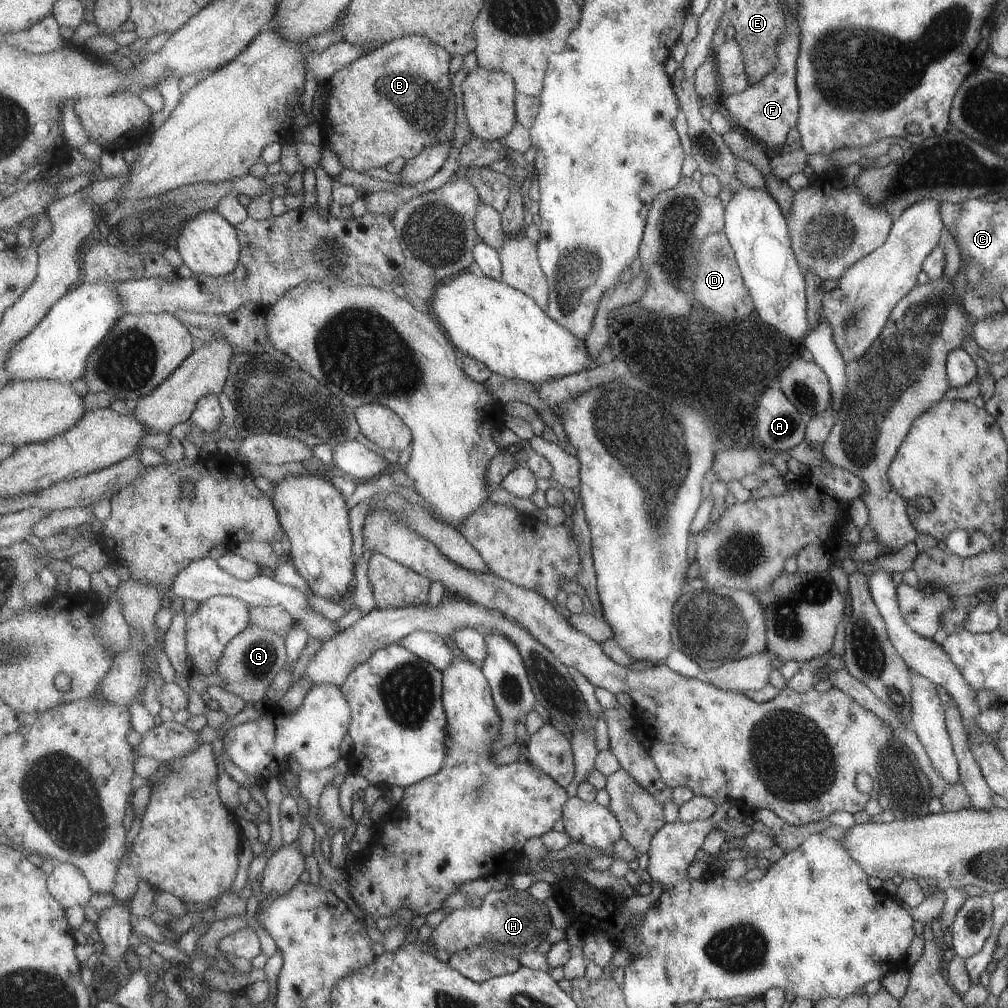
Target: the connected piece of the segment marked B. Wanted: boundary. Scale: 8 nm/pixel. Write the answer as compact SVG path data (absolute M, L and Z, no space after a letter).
M405 35L384 44L382 47L336 71L328 82L329 98L325 100L324 124L327 126L325 131L327 144L339 155L344 168L363 173L365 170L371 170L371 168L387 166L389 162L393 162L399 156L402 156L405 160L414 159L426 148L432 147L434 144L438 145L453 140L455 126L457 126L457 98L455 98L455 92L453 92L453 82L451 82L453 80L451 58L452 54L447 52L446 48L435 44L428 36Z

